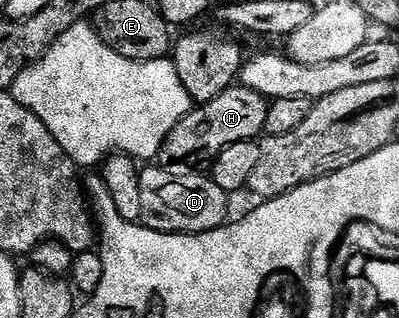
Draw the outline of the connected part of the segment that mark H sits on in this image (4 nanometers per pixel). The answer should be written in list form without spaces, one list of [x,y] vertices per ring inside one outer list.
[[[233,86],[218,98],[210,98],[210,102],[193,107],[166,134],[166,142],[162,142],[159,159],[172,166],[200,166],[200,163],[216,159],[226,146],[234,146],[234,142],[256,140],[264,132],[269,101],[259,96],[252,88]]]

